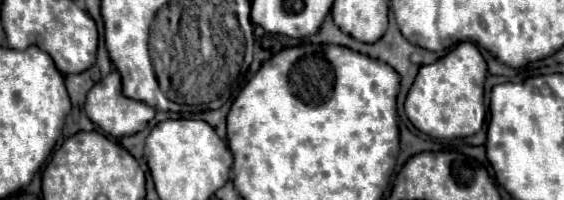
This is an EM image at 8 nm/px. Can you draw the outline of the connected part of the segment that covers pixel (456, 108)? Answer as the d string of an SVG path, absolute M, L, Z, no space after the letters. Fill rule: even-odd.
M473 42L457 44L437 62L419 68L419 74L405 100L407 118L417 130L435 138L463 138L477 134L485 122L485 76L487 64L479 48Z

